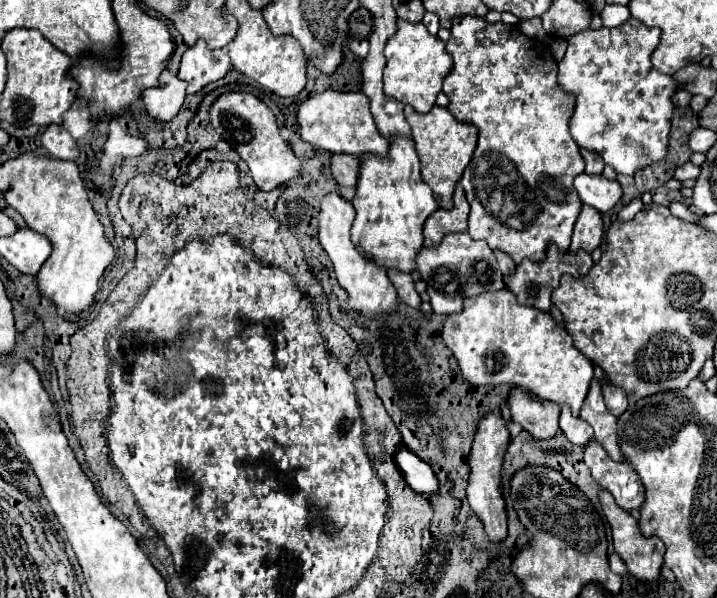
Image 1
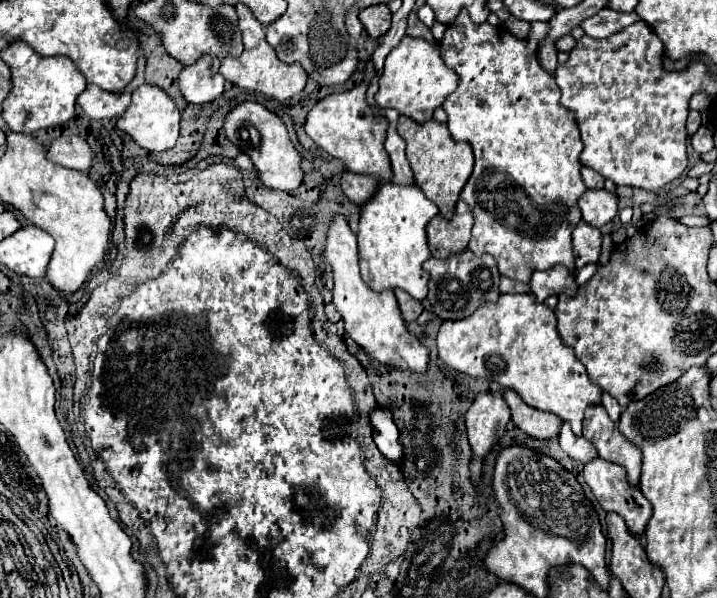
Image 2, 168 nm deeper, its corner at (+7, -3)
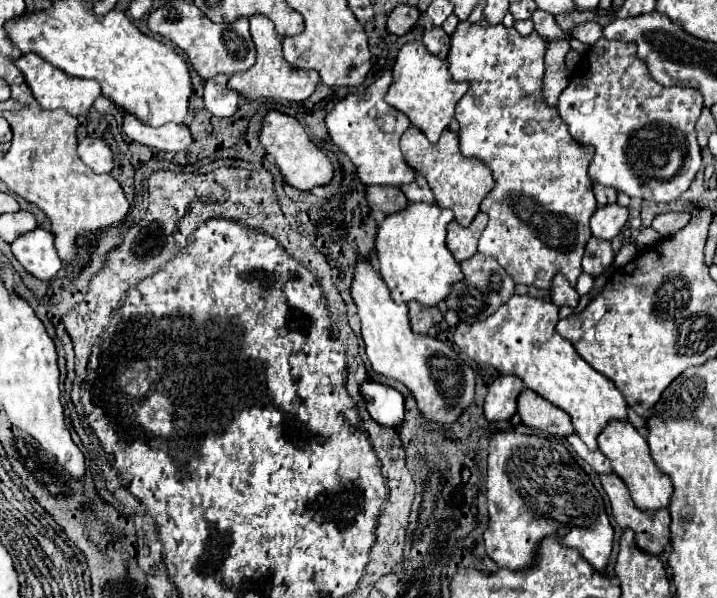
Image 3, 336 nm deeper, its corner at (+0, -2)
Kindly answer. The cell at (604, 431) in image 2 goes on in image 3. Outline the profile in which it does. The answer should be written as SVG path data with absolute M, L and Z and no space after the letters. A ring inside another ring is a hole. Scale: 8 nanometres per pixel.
M620 420L608 422L598 436L598 448L600 448L600 452L604 452L608 456L614 472L626 482L626 486L632 494L632 500L638 508L660 510L660 508L668 506L670 496L672 496L672 482L656 468L654 460L650 458L648 442L638 434L638 430L630 422L620 422Z

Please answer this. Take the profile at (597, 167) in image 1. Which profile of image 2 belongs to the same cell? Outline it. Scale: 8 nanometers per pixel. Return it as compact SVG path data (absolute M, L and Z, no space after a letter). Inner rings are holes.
M583 167L581 175L583 175L583 181L585 181L587 189L601 189L603 183L605 183L605 179L601 175L597 175L597 171L593 171L589 167Z

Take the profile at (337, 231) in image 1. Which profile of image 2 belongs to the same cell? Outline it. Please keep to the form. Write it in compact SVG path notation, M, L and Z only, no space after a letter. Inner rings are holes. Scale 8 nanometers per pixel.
M337 215L329 227L325 259L333 267L335 287L333 287L333 305L343 315L345 331L349 337L375 361L385 363L387 367L405 369L413 373L425 373L429 367L429 349L419 343L415 335L407 331L407 325L401 317L397 299L393 291L375 293L359 273L359 255L357 255L357 237L349 229L345 217Z

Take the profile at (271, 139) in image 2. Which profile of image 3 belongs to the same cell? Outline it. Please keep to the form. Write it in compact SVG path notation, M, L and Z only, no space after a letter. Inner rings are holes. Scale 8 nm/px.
M270 110L262 120L262 126L258 132L258 142L262 144L266 154L276 160L276 166L280 168L284 180L290 186L294 186L296 190L310 190L314 186L324 186L332 180L334 168L332 168L328 156L322 150L318 150L318 146L308 138L308 134L304 132L304 128L300 126L300 122L296 118Z

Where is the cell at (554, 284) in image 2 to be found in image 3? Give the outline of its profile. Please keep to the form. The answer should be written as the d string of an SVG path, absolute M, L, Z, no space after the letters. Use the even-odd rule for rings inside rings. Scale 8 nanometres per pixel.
M556 274L556 278L552 278L550 292L552 292L552 302L556 306L570 306L570 308L578 306L580 294L568 284L568 280L562 274Z

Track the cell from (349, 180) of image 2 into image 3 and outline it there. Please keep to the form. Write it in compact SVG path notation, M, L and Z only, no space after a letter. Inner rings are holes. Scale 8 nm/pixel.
M370 184L370 186L366 186L366 194L368 194L368 206L372 206L372 210L380 210L382 214L402 210L408 204L408 200L400 192L400 188L394 188L394 186Z

